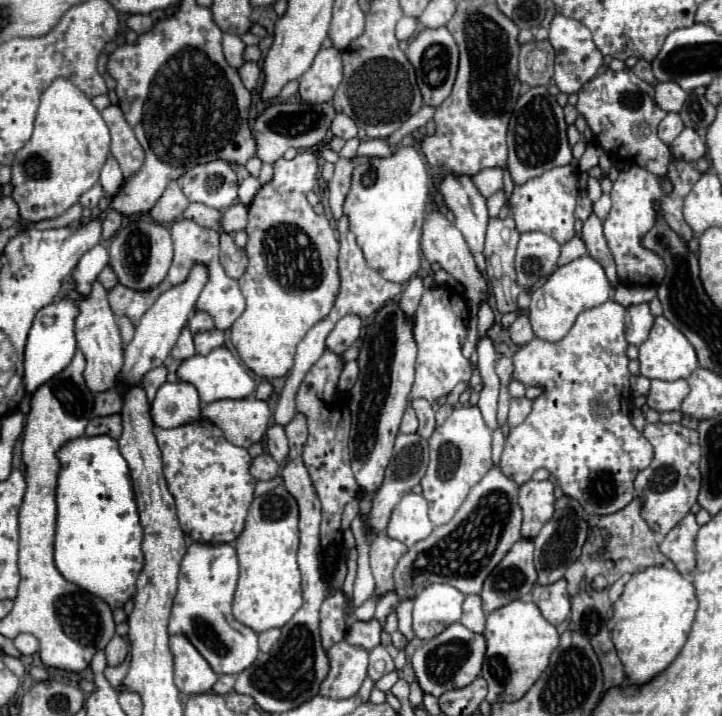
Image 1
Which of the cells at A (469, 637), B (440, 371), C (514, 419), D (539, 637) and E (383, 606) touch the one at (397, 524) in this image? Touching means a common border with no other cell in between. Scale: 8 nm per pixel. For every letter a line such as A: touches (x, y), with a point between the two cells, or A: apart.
A: apart
B: apart
C: apart
D: apart
E: apart

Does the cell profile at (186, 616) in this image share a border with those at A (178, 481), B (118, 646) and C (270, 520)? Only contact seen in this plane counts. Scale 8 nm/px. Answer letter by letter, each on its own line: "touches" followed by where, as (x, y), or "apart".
A: touches (210, 543)
B: apart
C: touches (234, 593)

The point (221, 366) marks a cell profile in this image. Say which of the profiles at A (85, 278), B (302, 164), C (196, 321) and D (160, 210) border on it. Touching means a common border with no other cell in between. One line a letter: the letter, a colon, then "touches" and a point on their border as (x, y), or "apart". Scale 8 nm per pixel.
A: apart
B: touches (242, 363)
C: apart
D: apart

